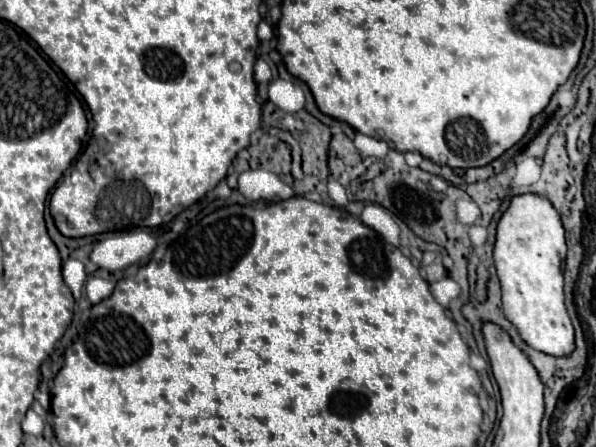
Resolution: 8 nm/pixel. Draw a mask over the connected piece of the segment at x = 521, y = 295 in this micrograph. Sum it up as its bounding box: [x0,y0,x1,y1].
[493,194,575,358]

